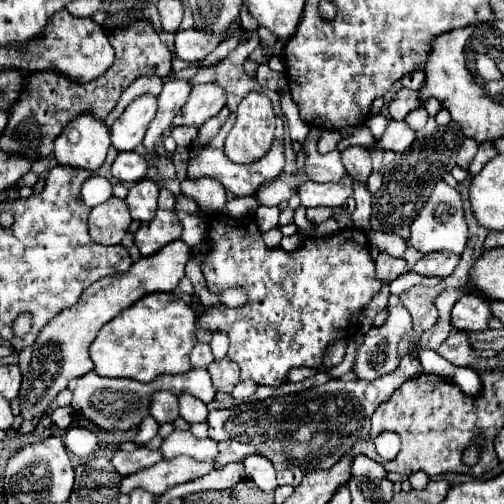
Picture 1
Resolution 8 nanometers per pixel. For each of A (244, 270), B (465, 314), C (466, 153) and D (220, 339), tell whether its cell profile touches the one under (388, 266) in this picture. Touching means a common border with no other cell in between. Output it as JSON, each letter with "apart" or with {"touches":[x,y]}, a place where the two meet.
{"A":{"touches":[375,273]},"B":"apart","C":"apart","D":"apart"}

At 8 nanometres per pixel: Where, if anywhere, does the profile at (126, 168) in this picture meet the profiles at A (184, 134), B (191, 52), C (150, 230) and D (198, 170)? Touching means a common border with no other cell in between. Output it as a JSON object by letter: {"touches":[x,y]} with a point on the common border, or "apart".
{"A":"apart","B":"apart","C":"apart","D":"apart"}

